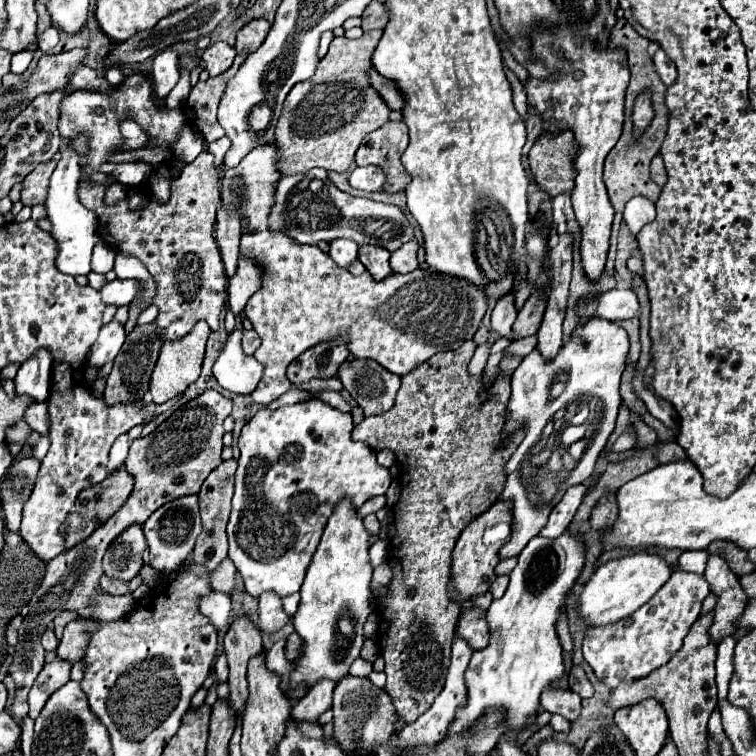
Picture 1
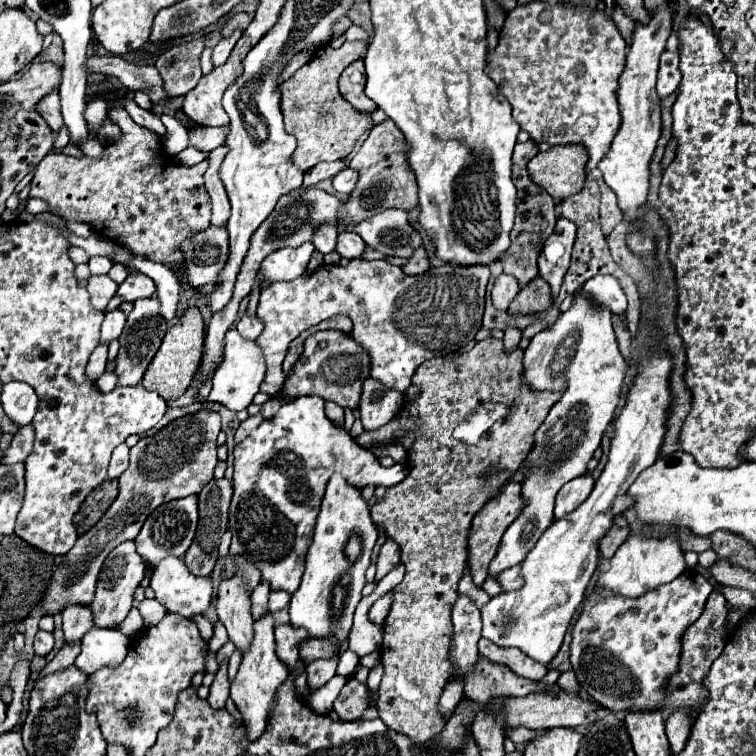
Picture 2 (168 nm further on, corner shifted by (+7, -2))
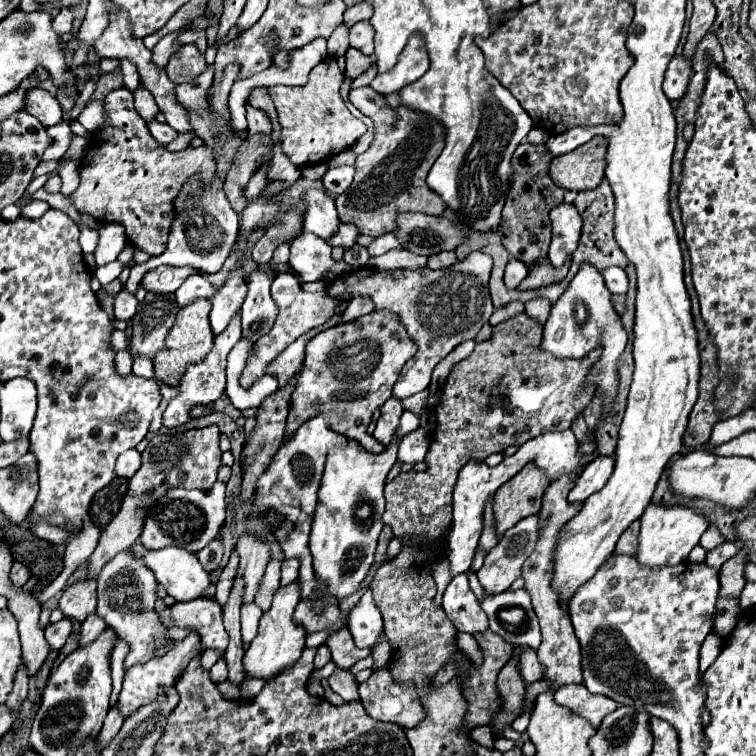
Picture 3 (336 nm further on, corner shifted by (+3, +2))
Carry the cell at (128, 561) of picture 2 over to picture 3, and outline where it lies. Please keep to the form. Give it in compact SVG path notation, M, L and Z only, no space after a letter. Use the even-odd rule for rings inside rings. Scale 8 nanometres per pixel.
M120 552L116 554L100 572L98 576L98 616L102 616L106 620L106 624L110 628L114 628L118 632L118 636L128 644L128 656L124 660L124 670L132 668L134 664L142 664L150 658L156 656L164 656L166 648L168 648L168 628L160 622L154 604L156 604L156 588L158 582L152 576L152 572L148 572L148 568L144 568L144 564L140 564L140 560L136 560L130 552Z

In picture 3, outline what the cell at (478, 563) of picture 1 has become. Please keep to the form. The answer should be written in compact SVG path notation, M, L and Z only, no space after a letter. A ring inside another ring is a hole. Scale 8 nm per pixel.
M526 464L512 480L508 480L508 484L504 484L504 488L500 488L500 492L496 492L494 518L498 536L522 518L540 512L542 494L548 482L548 476L536 464Z

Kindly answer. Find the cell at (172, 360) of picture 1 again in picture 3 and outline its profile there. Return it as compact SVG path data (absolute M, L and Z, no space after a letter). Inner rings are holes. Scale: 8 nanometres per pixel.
M198 298L192 304L178 310L178 316L176 316L174 326L170 328L170 332L166 336L162 350L158 350L156 356L154 356L154 372L156 372L156 378L160 382L170 384L170 386L178 384L180 376L184 374L184 368L188 364L200 362L212 350L214 334L210 330L210 320L208 320L210 310L212 310L212 302L206 300L206 298Z

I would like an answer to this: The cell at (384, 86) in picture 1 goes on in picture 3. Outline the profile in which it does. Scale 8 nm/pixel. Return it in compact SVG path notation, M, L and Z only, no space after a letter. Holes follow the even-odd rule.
M348 48L346 50L346 74L350 78L356 78L364 70L368 70L370 62L372 62L370 56L364 56L360 50L356 50L356 48Z

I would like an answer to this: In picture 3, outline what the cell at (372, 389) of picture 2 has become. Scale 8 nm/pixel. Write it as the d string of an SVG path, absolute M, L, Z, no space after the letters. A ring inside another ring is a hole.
M394 396L382 406L380 418L378 418L378 424L376 424L376 430L372 434L380 444L388 446L396 438L396 430L398 430L402 412L404 412L404 408L402 408L400 400L396 400Z

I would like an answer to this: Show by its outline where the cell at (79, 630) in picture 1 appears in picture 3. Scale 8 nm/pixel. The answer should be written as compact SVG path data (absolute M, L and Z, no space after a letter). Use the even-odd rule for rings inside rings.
M82 578L68 586L58 602L64 616L82 622L88 614L96 612L96 578Z

